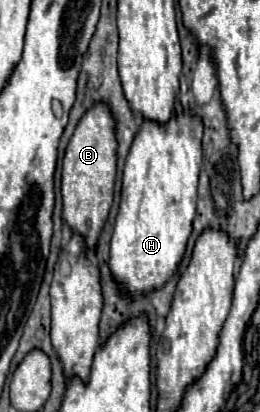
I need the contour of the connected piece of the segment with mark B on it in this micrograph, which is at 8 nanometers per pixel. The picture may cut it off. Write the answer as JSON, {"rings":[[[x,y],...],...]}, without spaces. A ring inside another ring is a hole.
{"rings":[[[96,104],[78,122],[62,160],[62,220],[70,226],[72,234],[82,236],[88,248],[86,254],[94,252],[112,206],[116,178],[116,148],[118,144],[114,136],[114,118],[106,104]]]}

